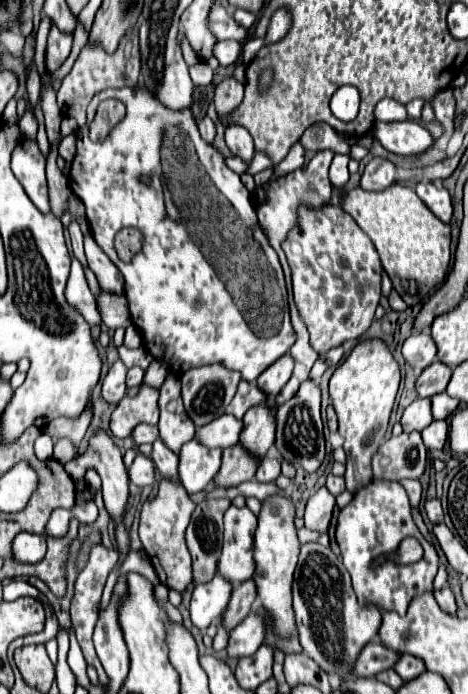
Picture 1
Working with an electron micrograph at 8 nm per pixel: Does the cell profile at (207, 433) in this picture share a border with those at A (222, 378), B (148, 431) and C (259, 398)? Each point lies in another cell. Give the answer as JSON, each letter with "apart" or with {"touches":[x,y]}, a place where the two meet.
{"A":{"touches":[211,421]},"B":"apart","C":{"touches":[234,416]}}

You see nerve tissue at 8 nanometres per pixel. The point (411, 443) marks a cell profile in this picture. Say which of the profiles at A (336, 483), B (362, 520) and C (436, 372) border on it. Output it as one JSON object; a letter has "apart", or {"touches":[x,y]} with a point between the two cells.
{"A":"apart","B":{"touches":[386,479]},"C":"apart"}

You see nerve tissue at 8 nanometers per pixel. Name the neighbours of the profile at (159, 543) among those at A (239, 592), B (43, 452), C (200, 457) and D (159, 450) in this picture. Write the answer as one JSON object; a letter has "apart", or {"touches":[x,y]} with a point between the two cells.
{"A":"apart","B":"apart","C":{"touches":[184,487]},"D":{"touches":[169,478]}}

